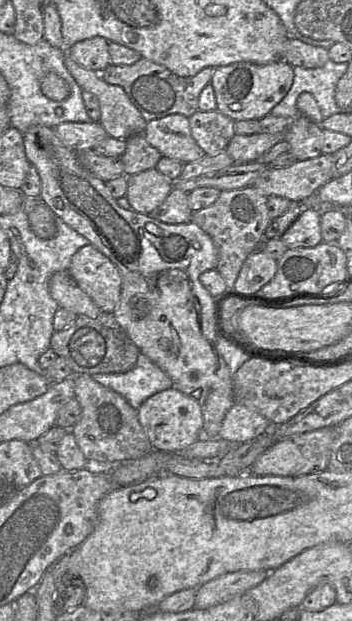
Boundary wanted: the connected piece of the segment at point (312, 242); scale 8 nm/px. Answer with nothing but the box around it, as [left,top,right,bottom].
[282,205,323,249]

